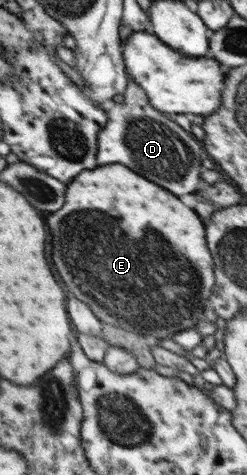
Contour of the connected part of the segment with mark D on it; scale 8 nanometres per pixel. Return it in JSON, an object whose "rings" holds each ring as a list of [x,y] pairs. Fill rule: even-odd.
{"rings":[[[129,80],[124,96],[122,103],[124,107],[112,109],[112,113],[116,115],[120,111],[118,123],[130,123],[130,125],[110,125],[110,111],[106,113],[108,115],[106,126],[97,136],[98,165],[122,163],[134,173],[148,177],[148,181],[154,181],[156,185],[172,191],[174,195],[196,192],[202,183],[200,178],[202,155],[206,156],[207,153],[203,144],[177,125],[172,116],[156,111],[154,105],[148,101],[144,89],[136,81]]]}

